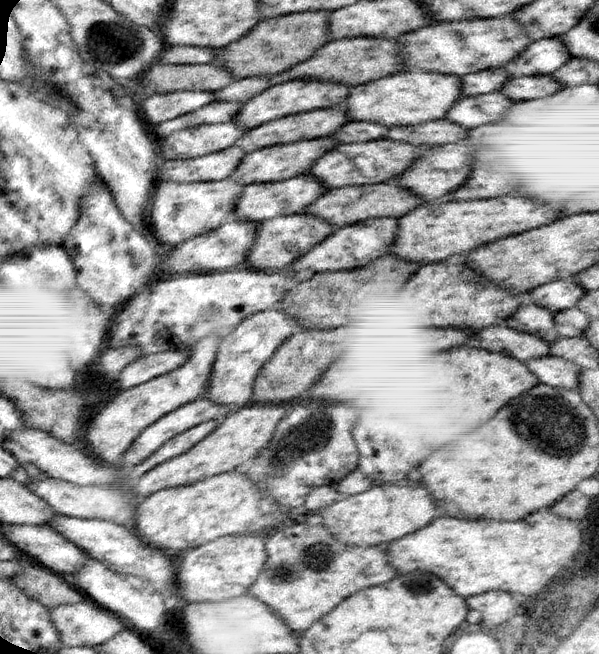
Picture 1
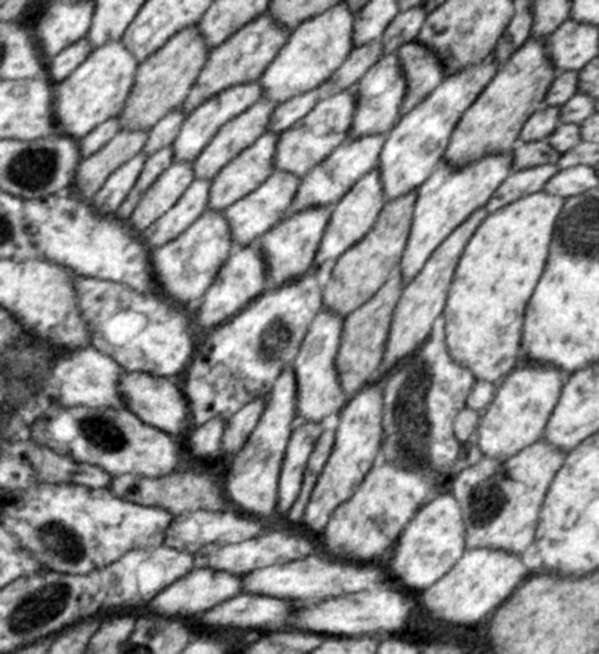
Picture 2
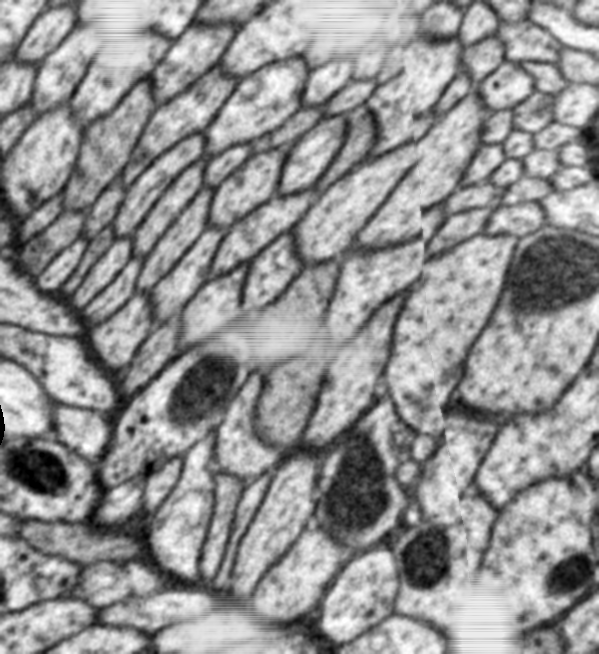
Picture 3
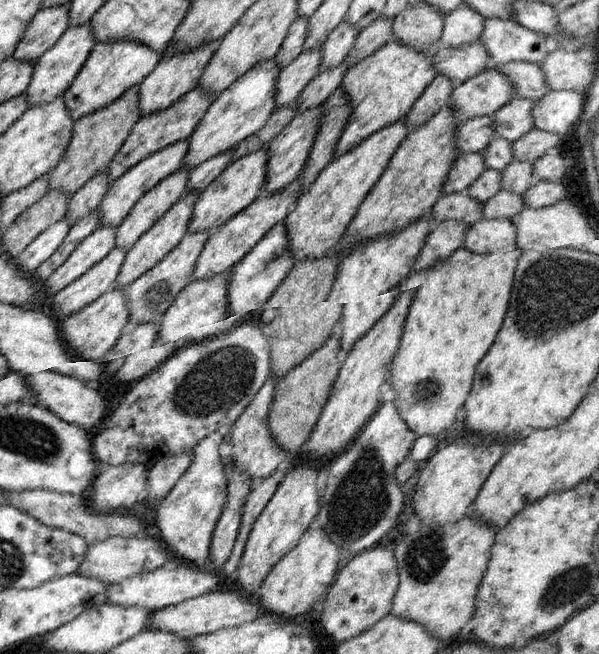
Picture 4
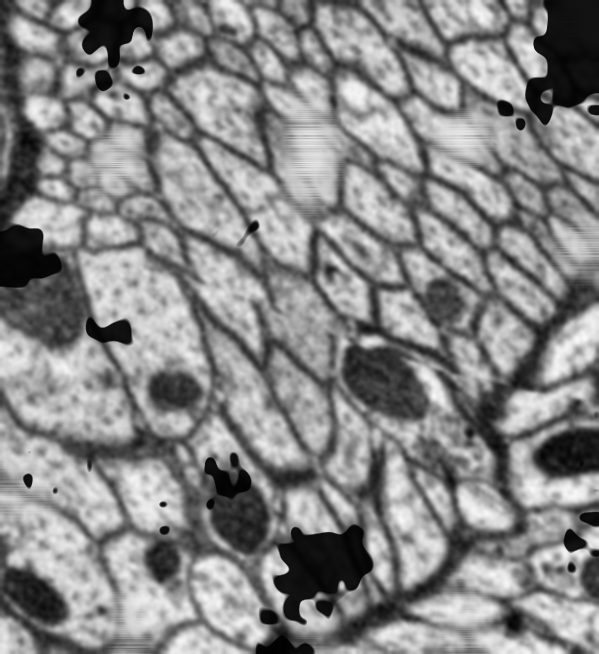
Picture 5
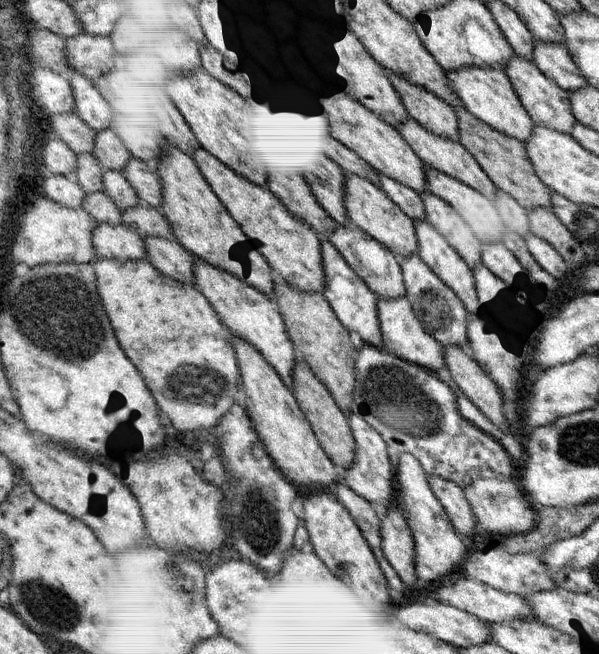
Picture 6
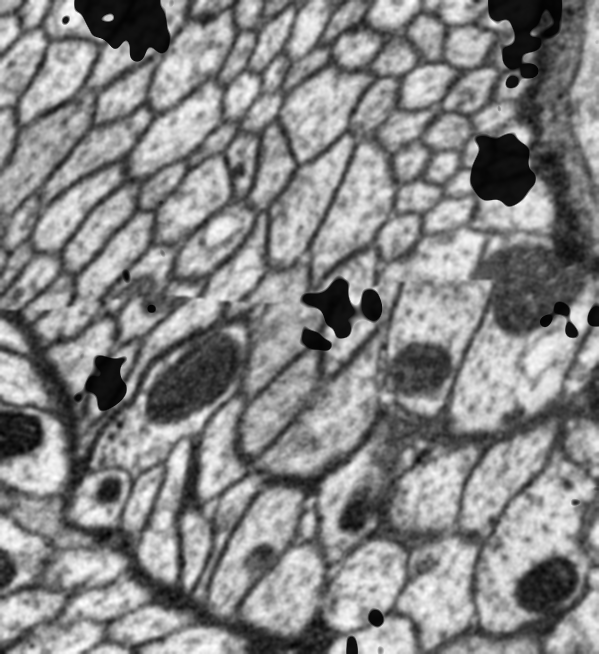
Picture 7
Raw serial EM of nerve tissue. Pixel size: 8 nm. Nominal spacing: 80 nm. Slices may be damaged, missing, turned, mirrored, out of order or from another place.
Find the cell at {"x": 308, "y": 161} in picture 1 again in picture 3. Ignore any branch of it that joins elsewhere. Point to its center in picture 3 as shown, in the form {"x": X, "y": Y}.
{"x": 177, "y": 241}

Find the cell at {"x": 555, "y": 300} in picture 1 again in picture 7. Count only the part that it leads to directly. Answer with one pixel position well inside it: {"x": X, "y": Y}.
{"x": 408, "y": 162}

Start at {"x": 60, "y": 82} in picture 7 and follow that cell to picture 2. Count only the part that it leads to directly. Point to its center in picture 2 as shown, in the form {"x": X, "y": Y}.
{"x": 178, "y": 4}

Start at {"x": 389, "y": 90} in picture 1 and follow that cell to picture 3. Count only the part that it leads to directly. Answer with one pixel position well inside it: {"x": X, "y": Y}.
{"x": 262, "y": 102}

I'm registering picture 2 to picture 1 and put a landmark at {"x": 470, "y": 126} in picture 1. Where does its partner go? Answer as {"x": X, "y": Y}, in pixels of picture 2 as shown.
{"x": 385, "y": 31}

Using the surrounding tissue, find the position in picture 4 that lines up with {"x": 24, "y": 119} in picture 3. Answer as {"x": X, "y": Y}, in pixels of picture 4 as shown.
{"x": 23, "y": 101}

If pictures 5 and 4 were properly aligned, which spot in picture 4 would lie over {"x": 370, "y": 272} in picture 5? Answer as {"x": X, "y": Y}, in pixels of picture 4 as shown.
{"x": 224, "y": 267}

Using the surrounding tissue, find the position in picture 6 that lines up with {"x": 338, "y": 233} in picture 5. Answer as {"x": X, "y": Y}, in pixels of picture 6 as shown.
{"x": 340, "y": 237}

